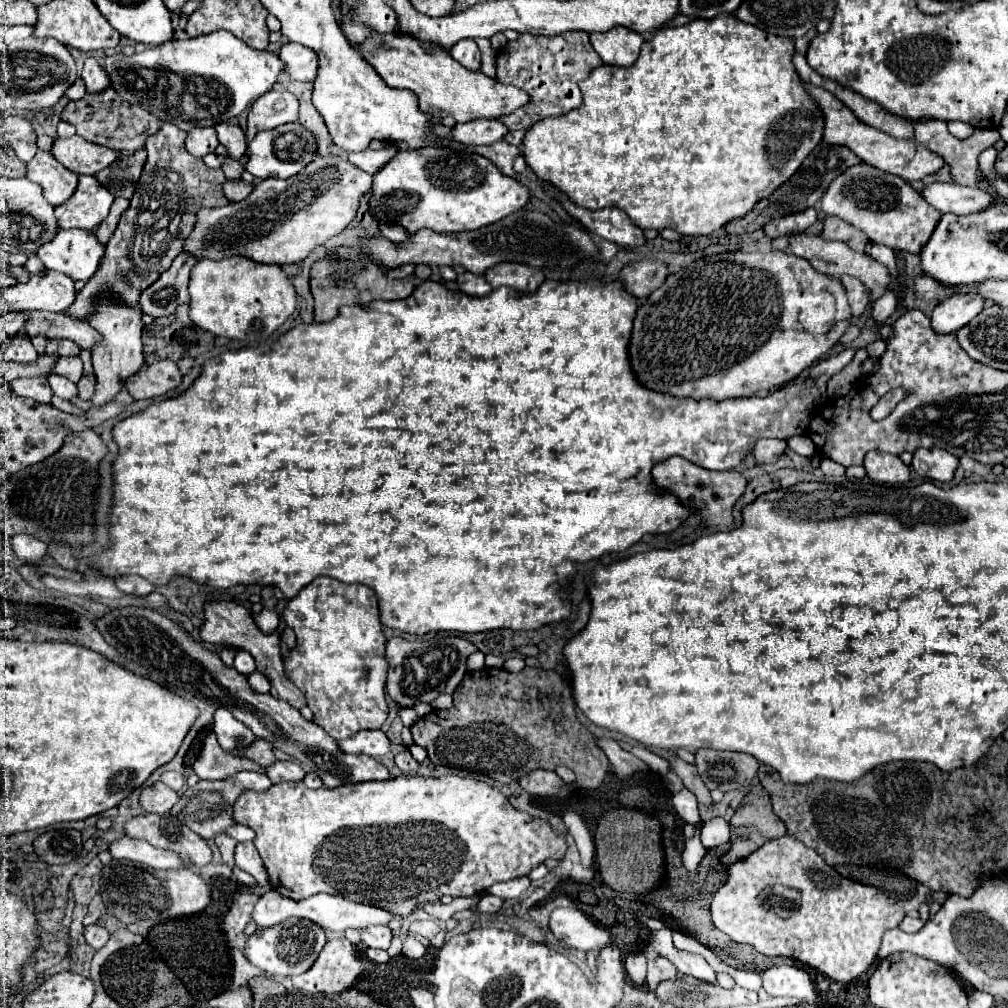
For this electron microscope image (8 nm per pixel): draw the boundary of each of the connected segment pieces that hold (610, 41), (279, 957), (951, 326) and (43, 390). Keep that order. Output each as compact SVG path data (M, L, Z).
M614 26L606 32L590 34L590 42L604 64L632 66L640 54L644 38L626 26Z
M284 920L282 924L266 930L256 930L248 940L244 948L244 956L264 970L268 976L276 978L290 978L296 974L304 974L318 958L320 950L326 944L324 930L312 924L310 920Z
M956 292L942 300L932 312L932 328L938 334L950 334L968 324L984 308L984 298L978 292Z
M38 376L38 378L16 378L8 382L10 388L24 398L32 398L38 402L50 402L50 396L54 394L50 390L50 386L46 384L46 376Z

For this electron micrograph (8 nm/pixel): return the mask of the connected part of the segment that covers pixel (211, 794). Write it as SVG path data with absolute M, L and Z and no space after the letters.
M238 772L232 778L226 780L200 780L194 788L188 788L182 798L176 802L176 806L170 810L172 816L176 816L180 822L184 822L188 828L192 828L196 834L202 838L214 838L218 832L224 832L226 828L234 826L236 822L232 820L232 806L234 800L246 792L246 790L256 790L264 792L272 786L266 774L262 772Z

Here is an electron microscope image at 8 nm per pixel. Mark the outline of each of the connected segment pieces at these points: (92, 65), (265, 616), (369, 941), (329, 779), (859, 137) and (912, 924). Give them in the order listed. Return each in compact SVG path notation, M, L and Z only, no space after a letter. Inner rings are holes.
M88 58L82 70L82 80L86 84L88 94L98 94L110 86L110 80L106 80L106 72L102 72L102 64L96 58Z
M280 602L274 612L262 610L262 614L254 614L254 622L258 624L258 628L262 632L274 632L278 628L278 612L282 612L282 610L284 610L284 602Z
M370 926L370 928L364 928L362 932L354 932L354 930L346 930L346 938L352 942L352 944L366 944L370 948L382 948L382 950L388 950L390 946L390 940L392 940L392 932L388 926Z
M126 606L108 612L98 620L98 630L122 656L130 662L142 666L152 680L174 684L176 688L192 694L196 700L212 704L214 708L228 708L240 722L250 726L250 730L264 740L270 740L274 748L290 754L310 768L318 768L318 774L326 788L336 788L340 784L358 784L366 780L388 780L390 772L376 758L366 754L346 754L338 748L336 740L330 740L322 728L300 716L296 708L274 698L272 694L256 694L248 684L246 676L234 668L226 668L222 660L206 650L202 644L192 640L190 634L180 630L170 618L156 610L142 606Z
M804 82L804 90L818 104L818 108L824 114L824 136L822 136L822 140L826 144L848 146L862 162L866 162L874 168L882 168L884 172L902 176L904 180L910 180L910 182L912 180L922 180L922 178L934 174L938 168L944 166L940 156L936 156L928 148L922 148L920 144L914 144L914 138L912 140L896 140L896 138L892 138L892 136L888 136L888 134L884 134L876 128L870 128L870 126L862 124L836 96L832 96L824 88L816 88L816 86Z
M904 916L904 920L900 922L900 930L904 930L904 932L918 932L920 928L924 926L924 922L920 920L920 918L912 918L912 916Z

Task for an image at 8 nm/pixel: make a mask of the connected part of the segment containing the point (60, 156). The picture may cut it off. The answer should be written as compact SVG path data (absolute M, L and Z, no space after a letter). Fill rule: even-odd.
M80 136L56 138L50 152L74 174L96 174L122 156L122 152L88 142Z

